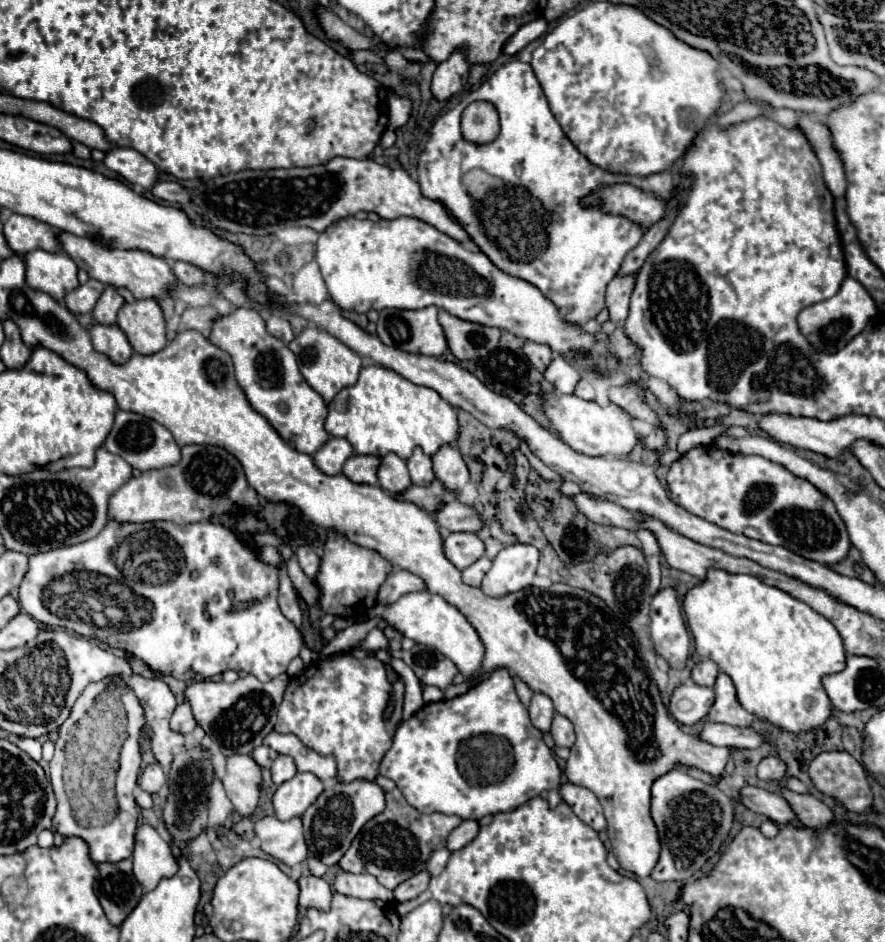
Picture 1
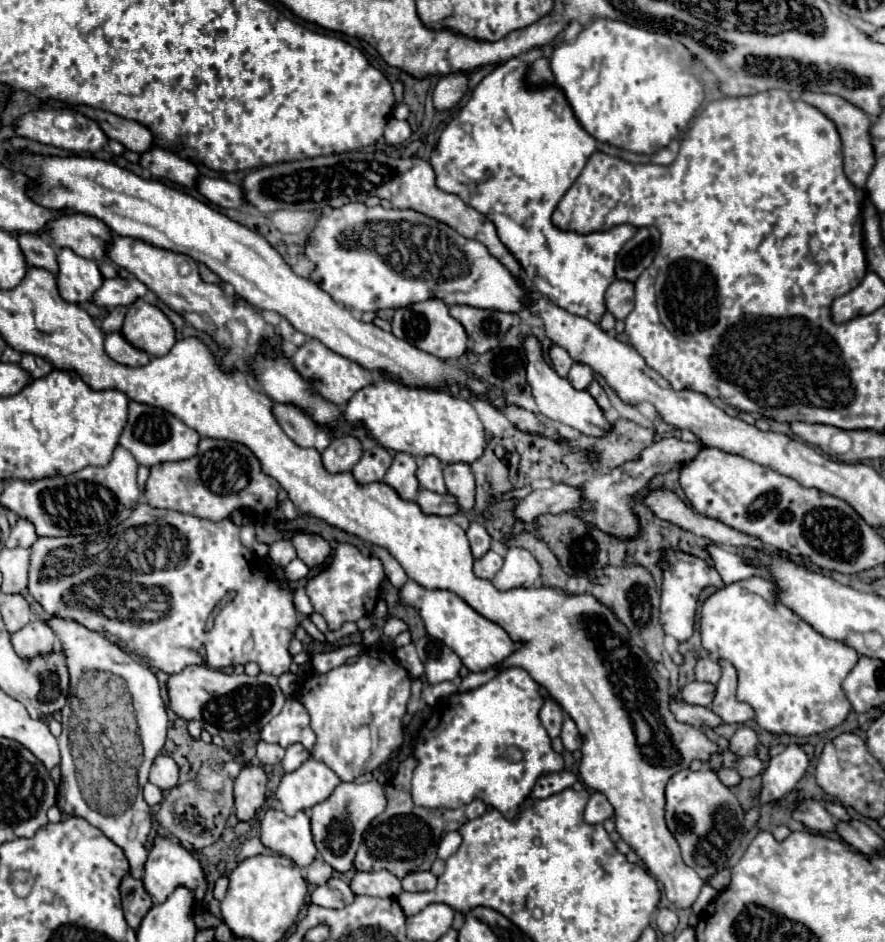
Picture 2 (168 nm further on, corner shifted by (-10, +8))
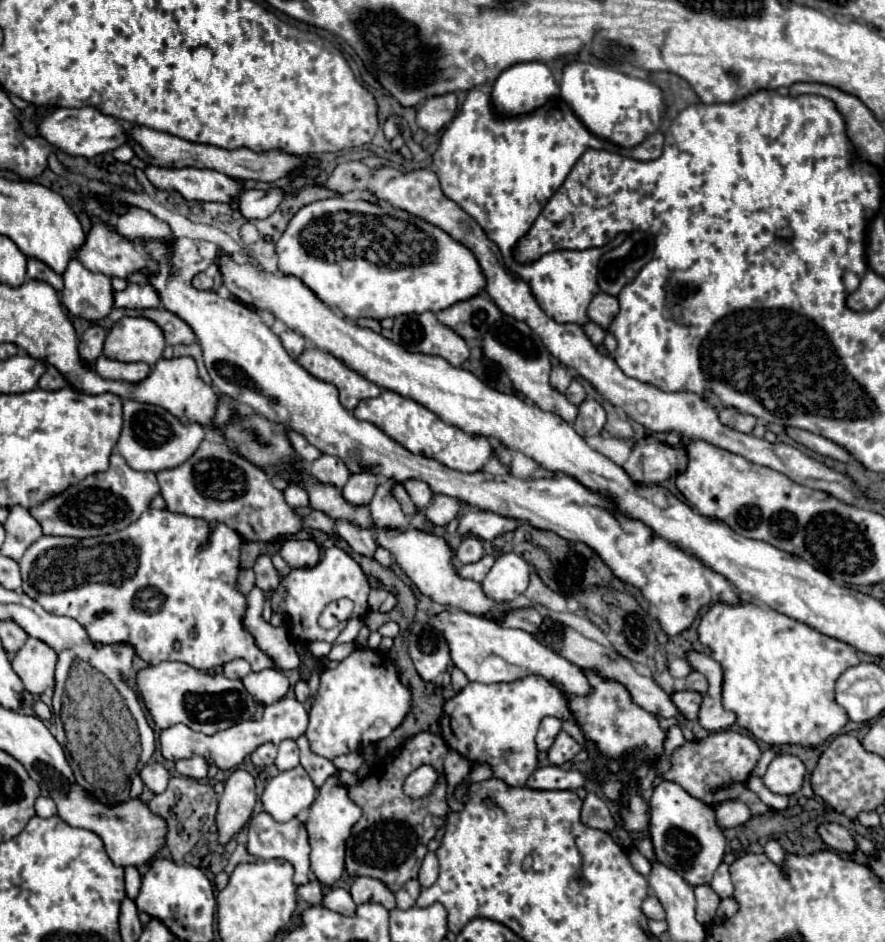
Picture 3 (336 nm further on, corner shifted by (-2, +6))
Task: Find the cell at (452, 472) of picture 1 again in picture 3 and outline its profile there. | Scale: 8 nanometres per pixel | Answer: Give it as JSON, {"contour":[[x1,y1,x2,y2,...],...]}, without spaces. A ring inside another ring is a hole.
{"contour":[[441,494,433,496,431,504,425,510,425,518,433,524,433,526,447,526,459,512,459,502,455,498,445,498]]}

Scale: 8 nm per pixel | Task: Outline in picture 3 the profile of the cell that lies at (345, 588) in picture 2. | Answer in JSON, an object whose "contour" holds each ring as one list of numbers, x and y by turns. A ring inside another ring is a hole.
{"contour":[[333,546,333,548,323,552,323,558,319,560,317,566,313,566,313,568,291,568,287,576,279,574,279,586,273,592,271,606,273,606,273,612,285,616,289,636,295,642,327,640,329,644,333,644,347,622,337,624,333,630,325,630,325,628,321,628,317,624,319,614,325,610,325,606,329,602,339,600,339,598,349,598,349,600,355,602,351,618,363,618,369,612,369,606,367,606,369,590,371,588,369,588,369,582,367,582,367,578,363,574,361,566,349,554,345,554,341,548]]}

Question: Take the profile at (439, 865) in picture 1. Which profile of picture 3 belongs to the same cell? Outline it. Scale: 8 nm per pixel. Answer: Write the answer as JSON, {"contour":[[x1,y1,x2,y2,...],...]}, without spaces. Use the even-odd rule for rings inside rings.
{"contour":[[427,852,425,860,423,860,423,864,421,864,421,870,419,870,417,880,419,880,419,884,421,884,423,888,429,888,431,884,435,884,437,874,439,874,439,862,437,862,437,856,435,856,433,852]]}

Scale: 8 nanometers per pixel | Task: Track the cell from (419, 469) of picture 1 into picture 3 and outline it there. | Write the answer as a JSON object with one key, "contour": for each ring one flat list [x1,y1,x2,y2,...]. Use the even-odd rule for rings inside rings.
{"contour":[[405,482,403,486,405,486,407,494,411,496,413,504,417,506,417,510,425,510,429,506,433,494,431,494,429,486,425,486,425,482]]}

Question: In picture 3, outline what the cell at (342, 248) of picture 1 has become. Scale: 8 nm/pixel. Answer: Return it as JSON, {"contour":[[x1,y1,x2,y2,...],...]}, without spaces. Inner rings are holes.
{"contour":[[335,196,335,198,325,198,325,200,317,200,317,202,311,202,307,206,303,206,289,222,287,230,283,232,283,236,279,238,279,242,275,244,275,250,277,250,277,258,279,258,279,272,285,274,285,276,295,276,299,278,307,288,311,288,317,298,327,304,331,310,339,310,345,318,351,318,351,320,357,320,357,318,375,318,375,320,383,320,383,318,397,318,397,316,403,316,403,314,421,314,425,310,431,310,431,312,439,312,439,310,445,310,449,306,453,306,455,302,461,302,465,298,473,298,477,296,479,292,485,290,485,276,473,256,473,252,469,248,465,248,461,242,453,240,447,232,443,232,441,228,405,212,405,210,399,210,399,208,393,208,393,206,379,206,379,204,371,204,371,202,365,202,365,200,345,200,343,196]]}

